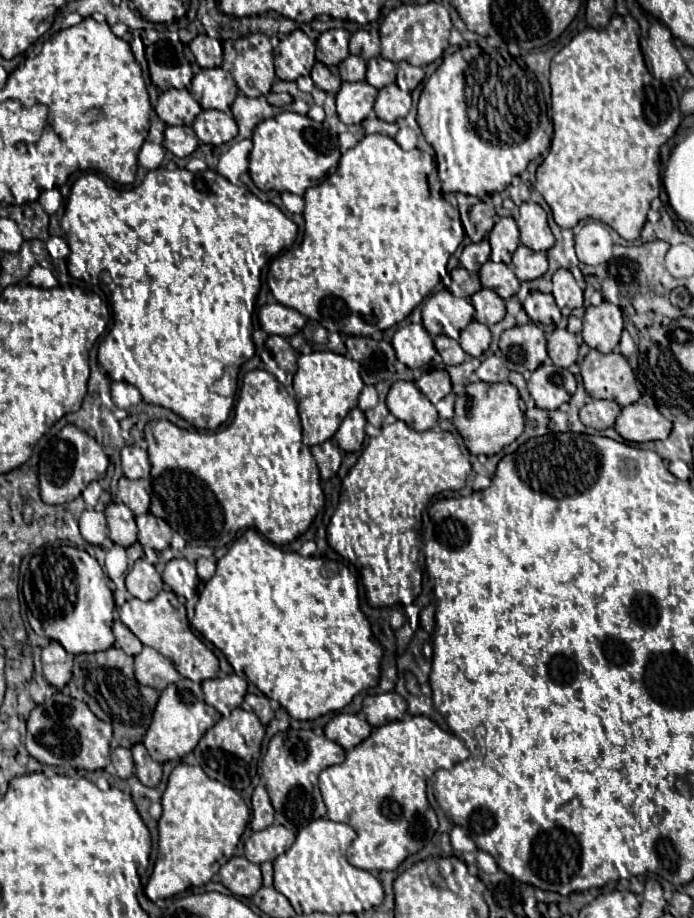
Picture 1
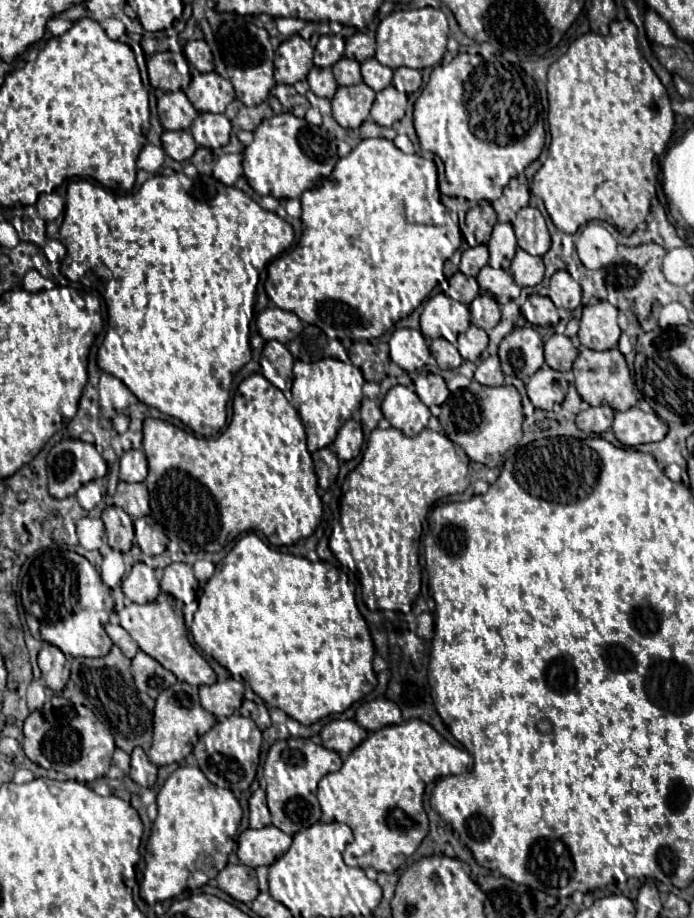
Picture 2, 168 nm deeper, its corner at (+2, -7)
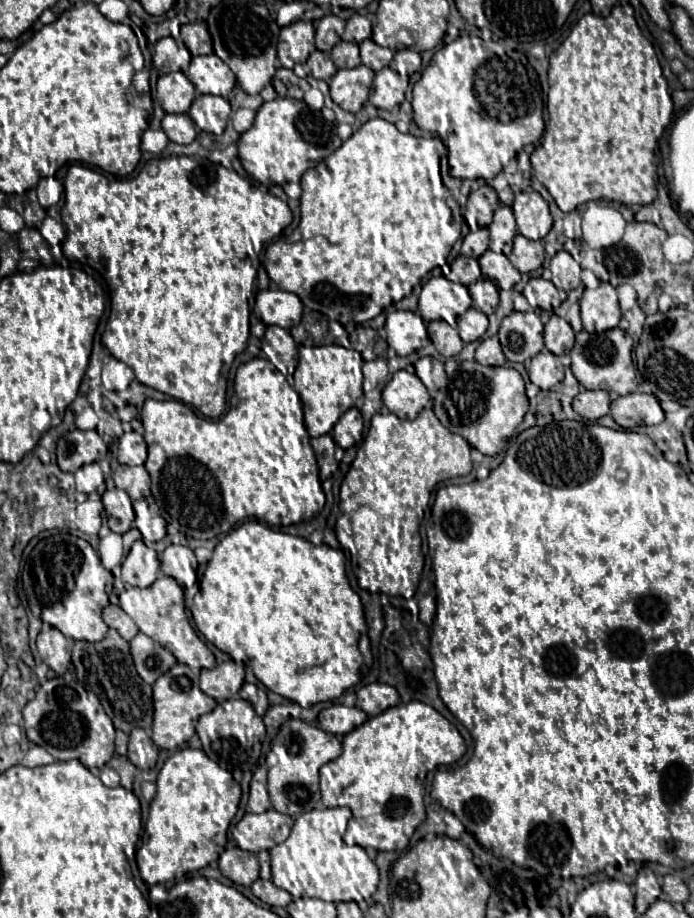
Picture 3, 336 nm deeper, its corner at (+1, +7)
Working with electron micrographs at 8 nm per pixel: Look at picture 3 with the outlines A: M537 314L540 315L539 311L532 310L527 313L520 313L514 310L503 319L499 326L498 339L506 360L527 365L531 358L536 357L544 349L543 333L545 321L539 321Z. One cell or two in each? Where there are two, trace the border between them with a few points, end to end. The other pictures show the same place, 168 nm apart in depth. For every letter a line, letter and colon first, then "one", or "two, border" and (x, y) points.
A: one

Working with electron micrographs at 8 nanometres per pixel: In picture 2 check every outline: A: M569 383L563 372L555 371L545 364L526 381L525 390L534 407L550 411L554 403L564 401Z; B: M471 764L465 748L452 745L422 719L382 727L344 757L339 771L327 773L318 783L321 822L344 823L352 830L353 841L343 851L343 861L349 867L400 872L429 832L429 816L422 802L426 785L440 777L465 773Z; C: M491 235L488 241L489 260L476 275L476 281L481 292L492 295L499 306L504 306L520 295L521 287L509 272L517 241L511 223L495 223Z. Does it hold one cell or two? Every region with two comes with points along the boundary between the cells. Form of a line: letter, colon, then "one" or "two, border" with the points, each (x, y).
A: one
B: one
C: two, border (486, 264), (495, 268), (503, 268), (508, 272)

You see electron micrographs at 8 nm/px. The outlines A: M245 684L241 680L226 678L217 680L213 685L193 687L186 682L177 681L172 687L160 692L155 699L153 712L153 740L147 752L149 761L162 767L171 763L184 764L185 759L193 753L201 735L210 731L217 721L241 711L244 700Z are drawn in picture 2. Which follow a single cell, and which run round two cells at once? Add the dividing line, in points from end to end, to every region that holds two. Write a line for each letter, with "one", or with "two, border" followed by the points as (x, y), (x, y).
A: two, border (199, 688), (199, 702), (217, 720)

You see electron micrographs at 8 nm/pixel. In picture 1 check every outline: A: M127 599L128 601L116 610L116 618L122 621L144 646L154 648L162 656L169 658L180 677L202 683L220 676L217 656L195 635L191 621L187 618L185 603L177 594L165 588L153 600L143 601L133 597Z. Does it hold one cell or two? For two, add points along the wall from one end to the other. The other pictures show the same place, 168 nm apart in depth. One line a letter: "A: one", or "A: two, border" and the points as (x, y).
A: one

